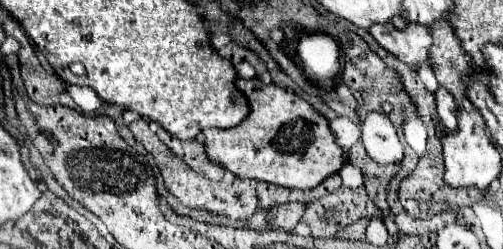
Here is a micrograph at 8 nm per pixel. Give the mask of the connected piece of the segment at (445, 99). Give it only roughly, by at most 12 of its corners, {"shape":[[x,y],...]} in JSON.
{"shape":[[447,90],[435,92],[439,118],[449,134],[457,130],[457,104]]}

